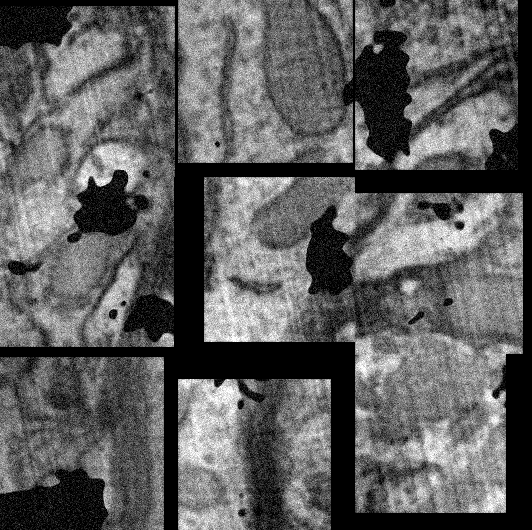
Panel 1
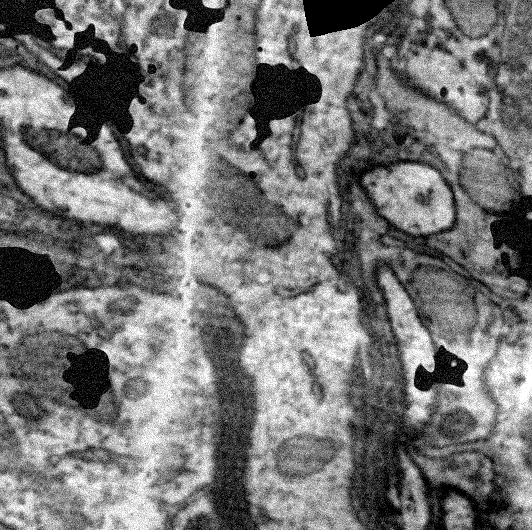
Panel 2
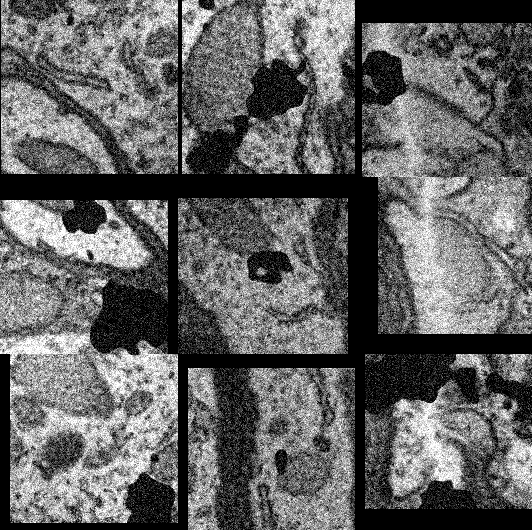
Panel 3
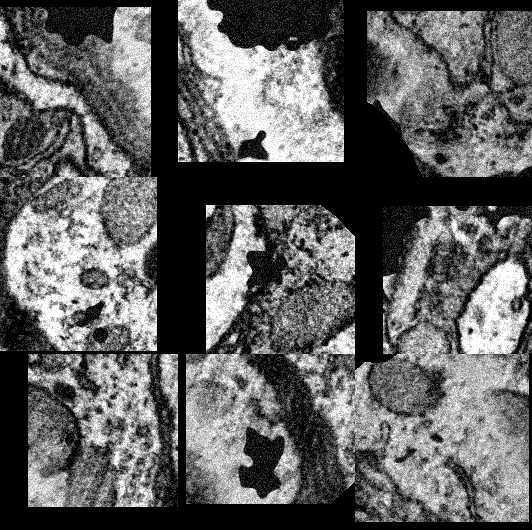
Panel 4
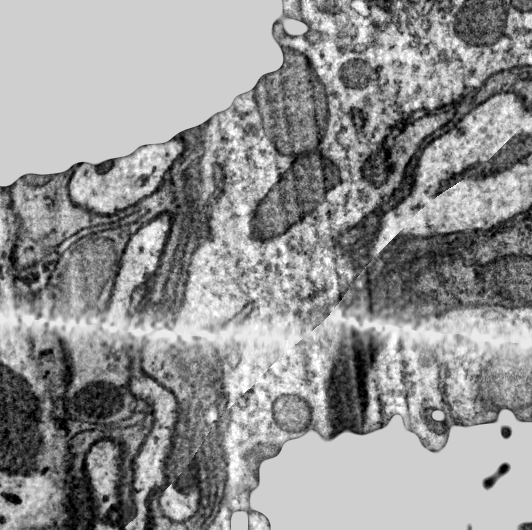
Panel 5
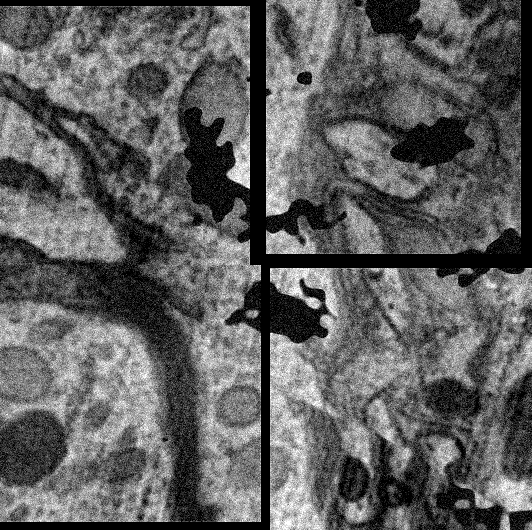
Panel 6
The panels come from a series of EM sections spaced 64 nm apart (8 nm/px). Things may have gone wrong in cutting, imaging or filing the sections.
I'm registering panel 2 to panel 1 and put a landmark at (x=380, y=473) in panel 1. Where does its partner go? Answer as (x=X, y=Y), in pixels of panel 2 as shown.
(x=124, y=462)

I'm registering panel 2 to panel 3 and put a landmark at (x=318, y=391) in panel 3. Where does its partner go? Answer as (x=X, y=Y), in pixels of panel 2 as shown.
(x=306, y=376)

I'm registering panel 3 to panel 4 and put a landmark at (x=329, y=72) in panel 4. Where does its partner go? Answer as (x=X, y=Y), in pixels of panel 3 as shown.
(x=201, y=338)

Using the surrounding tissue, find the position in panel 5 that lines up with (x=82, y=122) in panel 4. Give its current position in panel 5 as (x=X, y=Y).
(x=145, y=431)

